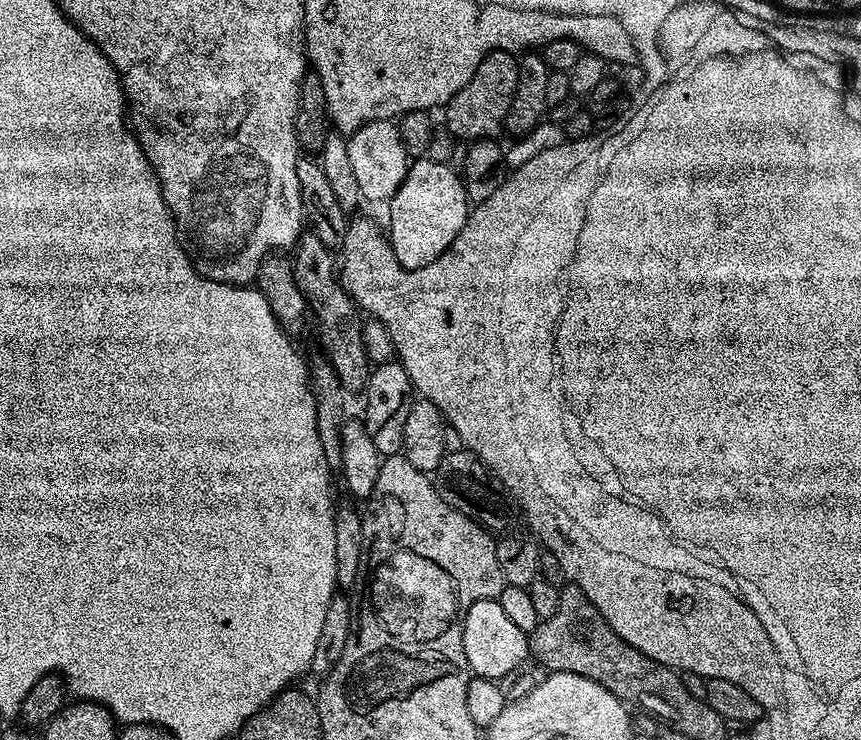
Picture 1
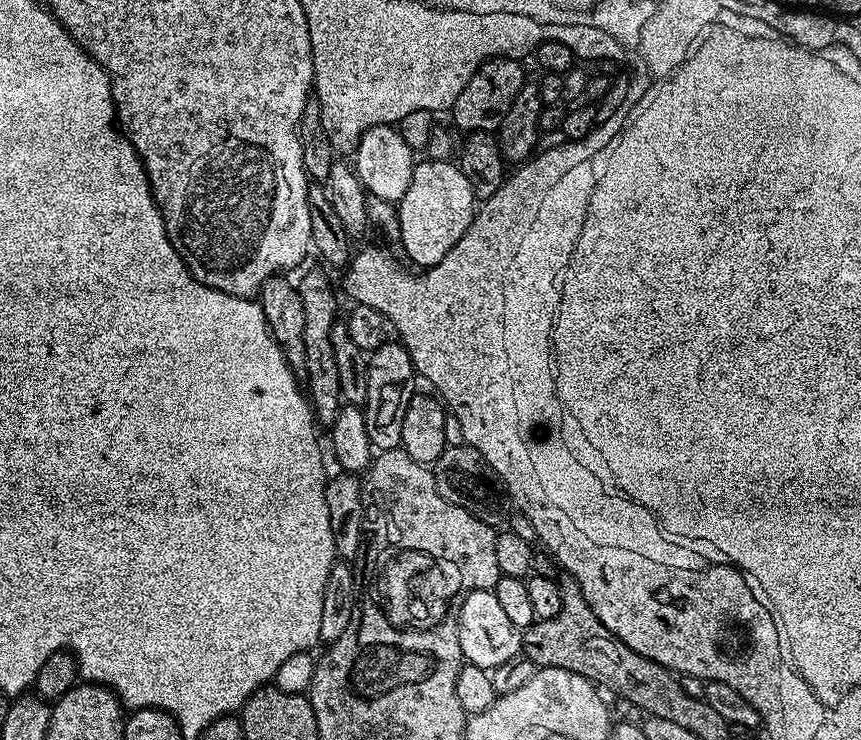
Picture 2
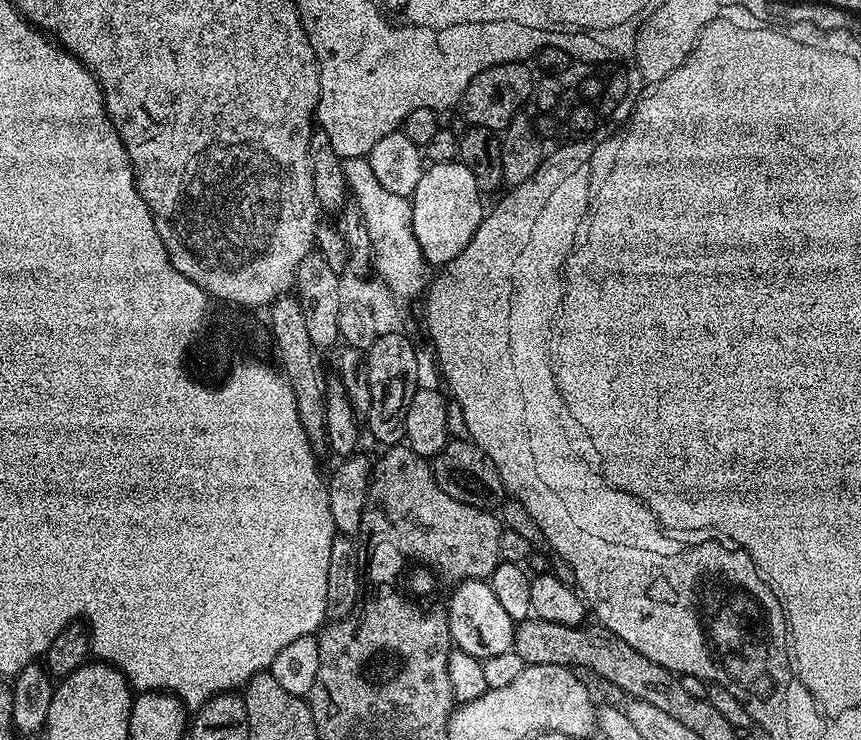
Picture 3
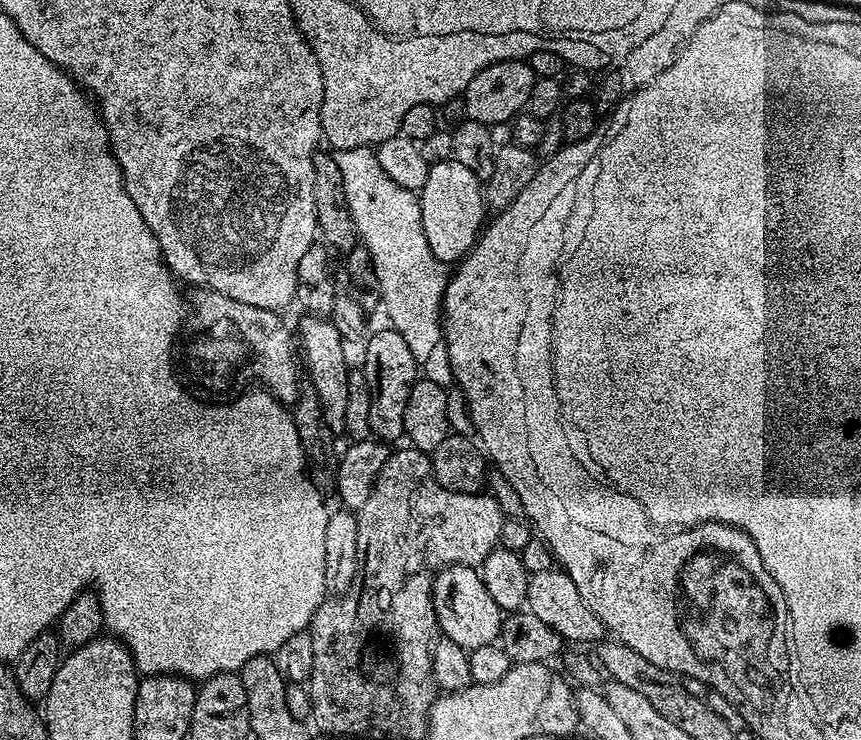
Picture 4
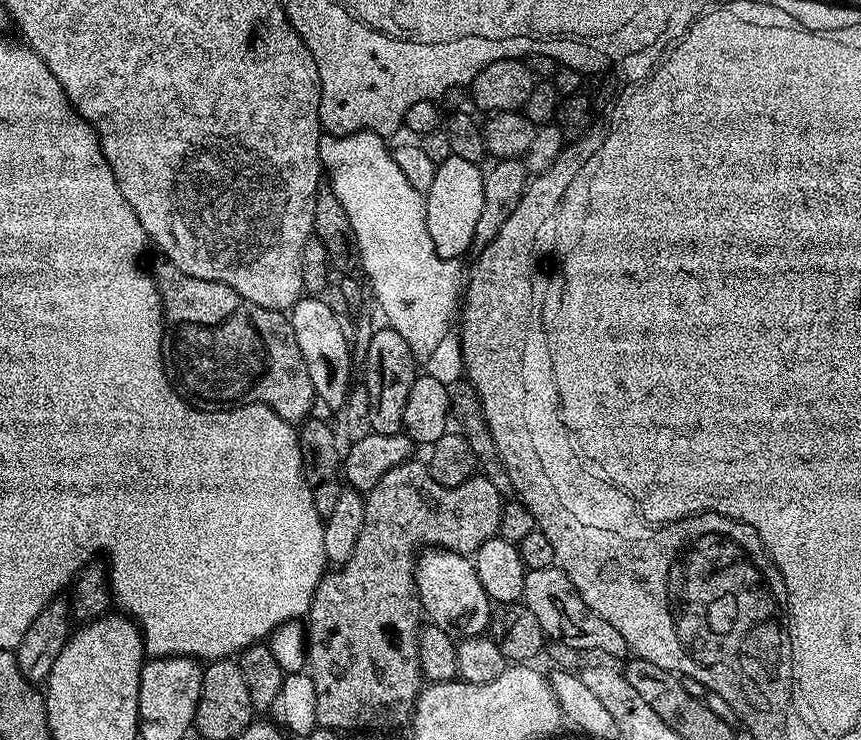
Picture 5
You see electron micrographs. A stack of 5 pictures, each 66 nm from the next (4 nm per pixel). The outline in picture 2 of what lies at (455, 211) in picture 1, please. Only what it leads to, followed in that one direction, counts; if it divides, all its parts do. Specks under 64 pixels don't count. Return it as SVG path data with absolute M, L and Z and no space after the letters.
M421 159L412 170L410 186L398 201L396 221L400 224L398 241L404 252L417 264L417 269L433 268L450 250L458 238L466 234L478 211L478 201L466 174L455 164L446 160Z

